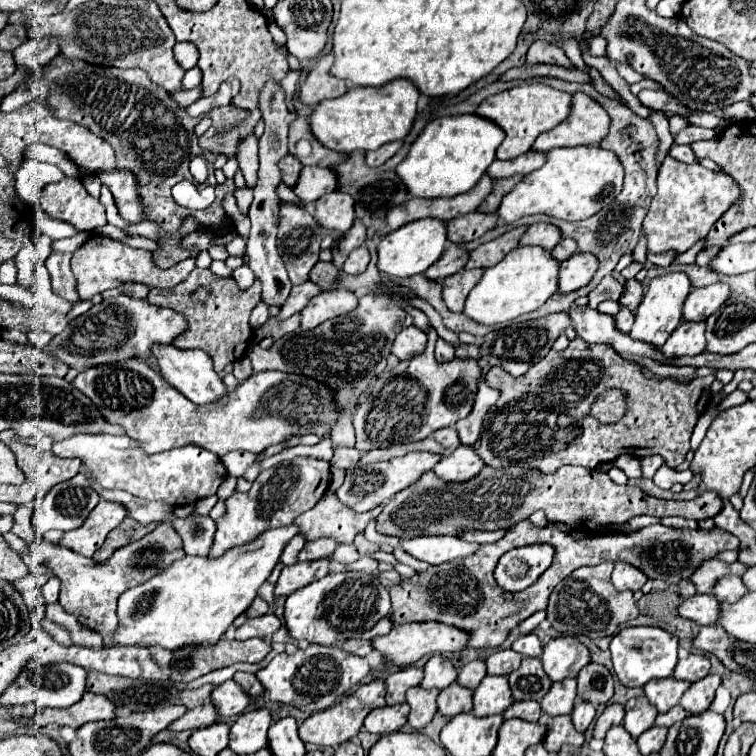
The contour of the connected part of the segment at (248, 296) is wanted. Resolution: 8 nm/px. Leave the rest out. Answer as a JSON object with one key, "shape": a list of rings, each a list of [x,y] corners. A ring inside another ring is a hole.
{"shape":[[[197,267],[195,271],[191,271],[187,281],[175,285],[173,289],[151,289],[147,301],[157,307],[169,307],[173,311],[187,315],[189,329],[183,335],[179,335],[179,339],[175,339],[173,345],[179,349],[203,349],[211,355],[215,371],[221,373],[227,363],[237,361],[247,353],[247,341],[253,337],[249,315],[259,305],[261,295],[259,281],[255,281],[247,291],[239,291],[233,277],[217,279],[209,269]],[[201,287],[209,289],[207,301],[193,301],[191,293],[195,293]]]}

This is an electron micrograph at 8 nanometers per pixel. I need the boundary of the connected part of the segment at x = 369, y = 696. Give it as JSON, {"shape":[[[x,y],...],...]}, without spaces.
{"shape":[[[375,679],[375,681],[361,685],[355,693],[343,697],[341,701],[337,701],[333,707],[325,709],[325,711],[313,713],[299,727],[299,737],[301,737],[303,743],[315,743],[315,745],[321,745],[321,747],[339,747],[341,743],[349,741],[351,737],[355,737],[359,733],[363,719],[375,707],[385,707],[385,683],[381,679]]]}

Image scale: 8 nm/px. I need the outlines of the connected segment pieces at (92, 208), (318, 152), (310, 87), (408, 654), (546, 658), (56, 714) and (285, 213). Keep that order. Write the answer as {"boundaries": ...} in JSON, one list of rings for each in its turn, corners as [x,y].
{"boundaries":[[[[63,179],[63,181],[59,181],[59,183],[47,185],[47,187],[43,189],[41,199],[37,201],[37,205],[39,205],[47,215],[51,215],[53,219],[59,219],[59,221],[65,221],[65,223],[73,225],[79,233],[81,233],[81,231],[93,231],[93,227],[95,227],[95,229],[100,228],[104,226],[107,221],[109,221],[111,225],[119,227],[119,229],[131,225],[131,223],[127,223],[124,219],[119,219],[119,213],[115,211],[115,203],[113,203],[113,199],[111,199],[111,191],[107,191],[107,187],[101,189],[101,197],[99,197],[98,200],[91,197],[91,195],[85,191],[85,187],[83,187],[83,183],[81,183],[79,179]]],[[[299,115],[289,125],[289,151],[301,165],[319,165],[319,167],[333,167],[341,163],[345,155],[335,151],[327,151],[309,131],[307,131],[307,117]]],[[[323,55],[311,69],[309,69],[309,75],[307,79],[301,83],[299,87],[299,95],[297,99],[303,103],[303,105],[309,105],[309,107],[315,107],[317,103],[325,101],[325,99],[333,99],[333,97],[339,97],[347,91],[347,83],[343,83],[341,79],[335,79],[329,69],[331,69],[331,63],[333,63],[333,55]]],[[[405,623],[405,625],[395,625],[383,637],[371,639],[371,645],[383,655],[385,663],[395,667],[409,667],[425,655],[443,655],[451,651],[461,651],[467,645],[467,633],[445,623]]],[[[557,637],[543,647],[541,661],[547,677],[555,683],[567,677],[577,677],[591,659],[587,647],[577,637]]],[[[85,693],[83,699],[67,709],[41,709],[33,721],[37,727],[45,725],[67,725],[67,727],[81,727],[89,721],[109,721],[115,717],[115,705],[109,699],[103,699],[103,695]]],[[[295,203],[279,205],[279,231],[277,231],[277,251],[287,267],[291,283],[307,281],[311,267],[319,261],[319,223],[315,217]]]]}

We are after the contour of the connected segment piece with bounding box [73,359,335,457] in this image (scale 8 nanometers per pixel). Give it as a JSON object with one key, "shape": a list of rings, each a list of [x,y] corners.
{"shape":[[[129,359],[127,363],[99,365],[79,373],[73,385],[87,395],[103,415],[105,421],[121,425],[125,433],[139,443],[147,453],[163,453],[173,447],[197,445],[217,457],[229,451],[241,449],[249,453],[263,453],[267,447],[287,441],[295,435],[323,435],[331,431],[331,419],[335,419],[335,407],[331,407],[331,391],[323,383],[303,379],[301,375],[281,371],[253,373],[237,389],[227,393],[223,403],[195,405],[179,391],[175,391],[157,369],[151,369],[141,359]]]}

